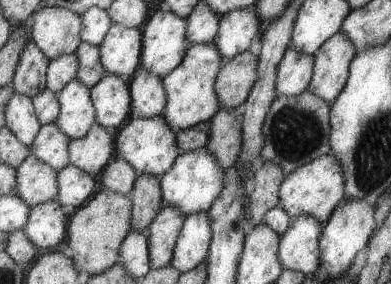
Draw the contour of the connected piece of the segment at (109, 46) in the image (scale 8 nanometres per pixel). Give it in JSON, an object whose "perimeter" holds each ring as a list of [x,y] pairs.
{"perimeter":[[[114,23],[106,40],[100,45],[102,64],[108,73],[130,82],[141,66],[143,48],[142,30]]]}

